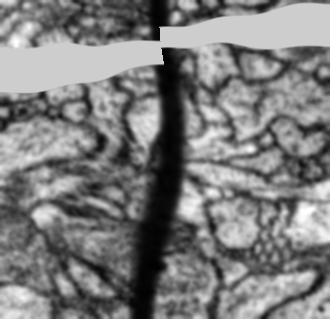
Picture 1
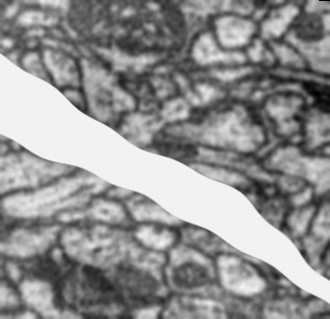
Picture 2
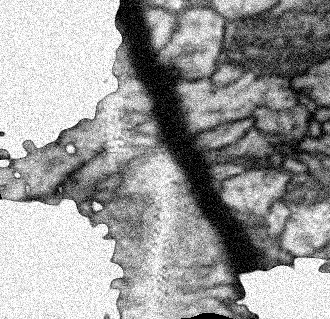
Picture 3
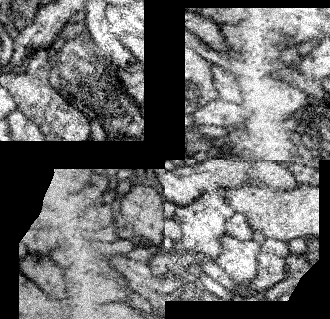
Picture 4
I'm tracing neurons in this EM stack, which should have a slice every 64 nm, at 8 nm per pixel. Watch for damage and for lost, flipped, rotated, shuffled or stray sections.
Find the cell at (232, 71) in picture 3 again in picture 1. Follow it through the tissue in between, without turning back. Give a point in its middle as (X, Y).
(255, 66)

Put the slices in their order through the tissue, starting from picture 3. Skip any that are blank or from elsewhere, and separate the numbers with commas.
3, 1, 4, 2

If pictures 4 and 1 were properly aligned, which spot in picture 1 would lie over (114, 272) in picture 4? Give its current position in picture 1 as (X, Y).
(224, 166)

